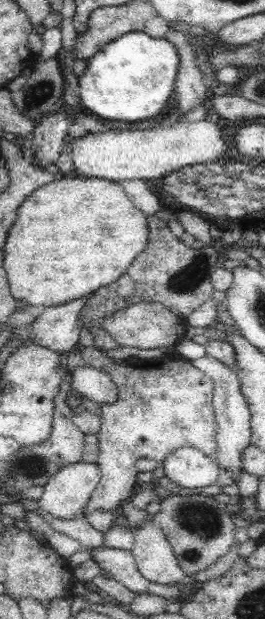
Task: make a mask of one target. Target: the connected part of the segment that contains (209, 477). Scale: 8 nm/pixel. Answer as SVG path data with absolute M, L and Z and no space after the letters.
M189 446L172 451L161 467L166 478L180 488L206 488L218 478L219 466L213 457Z

